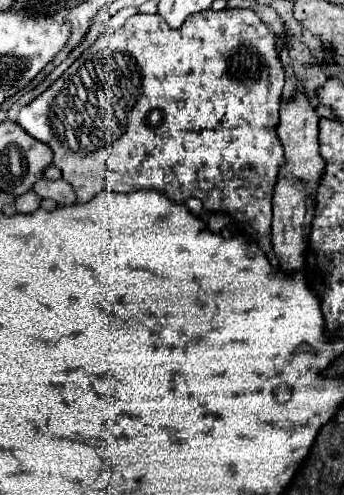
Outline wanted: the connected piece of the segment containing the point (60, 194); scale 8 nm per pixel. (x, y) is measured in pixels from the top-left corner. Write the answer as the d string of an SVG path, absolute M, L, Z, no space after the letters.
M40 179L34 185L34 193L38 193L40 197L54 199L58 205L72 205L76 201L74 189L66 181L62 181L62 179L58 179L58 181Z

